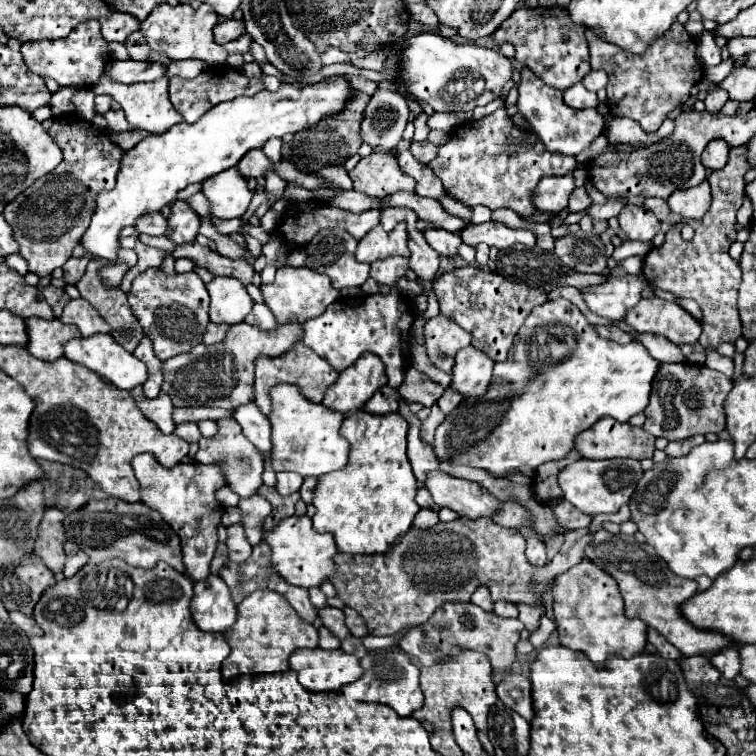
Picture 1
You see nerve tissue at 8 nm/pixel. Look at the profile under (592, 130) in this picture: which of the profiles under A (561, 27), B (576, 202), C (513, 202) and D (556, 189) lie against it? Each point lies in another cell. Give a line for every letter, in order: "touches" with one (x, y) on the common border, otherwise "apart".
A: touches (542, 79)
B: apart
C: touches (545, 148)
D: apart

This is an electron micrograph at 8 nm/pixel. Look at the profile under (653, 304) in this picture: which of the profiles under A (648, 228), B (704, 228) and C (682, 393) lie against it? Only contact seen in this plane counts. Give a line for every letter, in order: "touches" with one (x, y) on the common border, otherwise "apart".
A: apart
B: touches (701, 333)
C: apart

